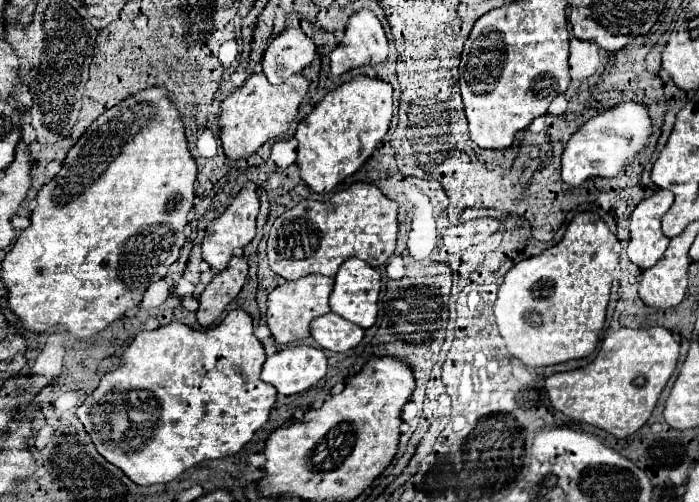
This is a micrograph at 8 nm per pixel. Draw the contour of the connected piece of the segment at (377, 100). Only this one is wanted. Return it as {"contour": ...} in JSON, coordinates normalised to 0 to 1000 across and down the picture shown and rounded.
{"contour":[[[509,151],[469,183],[423,255],[423,327],[435,363],[458,386],[472,382],[495,351],[506,347],[552,271],[561,239],[561,171],[541,155]]]}

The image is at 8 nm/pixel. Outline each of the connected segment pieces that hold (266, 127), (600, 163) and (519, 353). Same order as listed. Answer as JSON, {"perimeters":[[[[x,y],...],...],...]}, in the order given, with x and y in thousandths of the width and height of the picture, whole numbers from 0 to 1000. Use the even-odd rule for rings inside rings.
{"perimeters":[[[[361,147],[349,171],[332,183],[332,191],[323,191],[315,211],[315,283],[320,295],[320,307],[329,319],[352,315],[363,307],[378,283],[409,267],[415,243],[421,239],[426,211],[432,195],[441,183],[441,159],[432,147],[418,147],[406,167],[389,171],[378,149]]],[[[887,203],[873,219],[847,231],[827,263],[818,267],[804,303],[804,359],[815,371],[830,371],[841,355],[881,355],[898,335],[913,303],[924,291],[933,267],[933,239],[918,203]]],[[[830,422],[818,434],[807,474],[770,510],[753,514],[730,534],[707,602],[707,629],[727,701],[753,729],[773,733],[801,725],[818,713],[838,713],[856,685],[856,661],[864,649],[876,542],[887,518],[887,482],[853,422]]]]}

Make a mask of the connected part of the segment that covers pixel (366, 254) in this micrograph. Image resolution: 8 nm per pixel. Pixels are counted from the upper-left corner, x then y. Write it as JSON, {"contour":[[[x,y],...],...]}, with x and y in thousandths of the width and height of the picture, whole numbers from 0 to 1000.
{"contour":[[[509,363],[501,375],[481,382],[466,402],[432,398],[421,414],[409,418],[403,430],[398,430],[392,438],[392,446],[386,454],[386,470],[383,470],[383,490],[381,490],[383,526],[386,526],[392,546],[398,546],[409,558],[426,558],[438,546],[478,550],[484,542],[486,526],[504,510],[541,534],[561,510],[561,502],[567,494],[567,462],[569,462],[567,426],[569,426],[567,402],[552,394],[544,382],[544,375],[538,367],[529,367],[529,363]]]}

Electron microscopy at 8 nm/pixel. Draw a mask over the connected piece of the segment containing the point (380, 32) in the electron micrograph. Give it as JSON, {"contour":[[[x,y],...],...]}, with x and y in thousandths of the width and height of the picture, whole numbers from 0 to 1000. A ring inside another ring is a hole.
{"contour":[[[515,20],[498,36],[489,88],[472,108],[472,135],[486,151],[521,127],[549,124],[555,112],[552,64],[532,20]]]}

